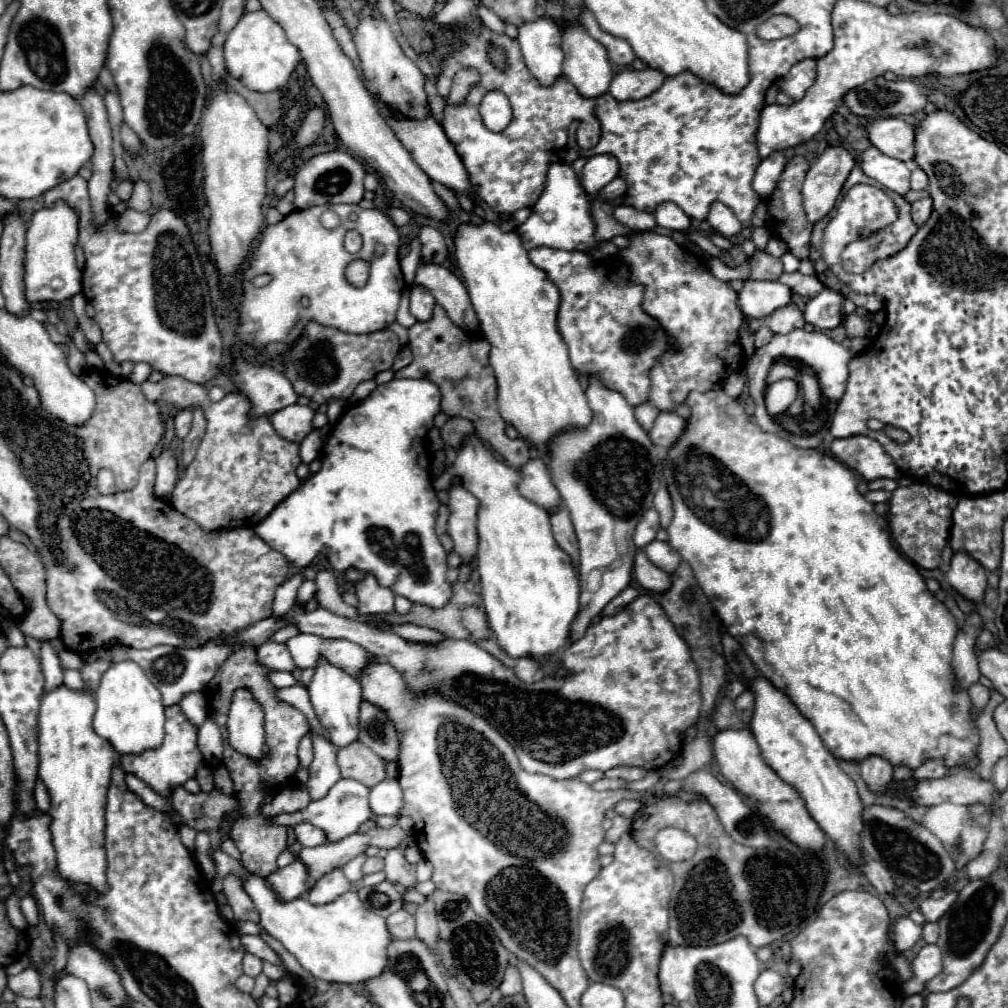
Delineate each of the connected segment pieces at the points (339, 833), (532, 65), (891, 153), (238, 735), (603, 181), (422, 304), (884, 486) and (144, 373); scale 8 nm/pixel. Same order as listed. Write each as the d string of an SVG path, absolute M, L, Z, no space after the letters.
M340 779L324 799L320 801L312 801L306 809L302 811L296 811L296 813L284 813L284 815L276 815L272 819L272 823L280 823L280 825L296 825L296 823L302 823L302 821L308 821L316 827L320 827L328 841L330 843L336 843L352 833L356 833L364 821L368 821L372 817L372 811L370 811L370 805L368 805L368 795L370 795L370 789L366 785L362 785L360 781L354 781L354 779Z
M538 19L532 23L524 23L518 29L518 43L522 47L522 55L528 71L538 79L538 83L554 83L562 75L562 33L560 25L552 19Z
M898 117L870 123L870 141L884 155L910 163L914 159L914 127Z
M238 689L232 698L227 720L230 745L252 759L268 753L264 730L264 712L247 689Z
M594 155L586 161L582 169L580 185L584 187L586 193L596 195L616 175L618 175L618 161L612 155Z
M412 287L410 289L410 313L416 317L416 321L432 319L432 311L434 311L434 297L424 287Z
M874 479L868 483L868 487L874 491L874 489L882 489L882 491L894 491L898 487L898 481L896 479Z
M136 363L134 365L134 371L132 371L132 375L128 377L132 383L136 383L136 385L140 385L140 383L144 383L148 377L150 377L150 373L152 373L152 367L148 365L148 363Z

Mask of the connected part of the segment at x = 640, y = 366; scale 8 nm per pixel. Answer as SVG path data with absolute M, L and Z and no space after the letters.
M530 249L528 257L560 291L558 331L570 349L574 371L596 377L604 387L620 391L632 407L644 403L650 391L648 373L656 359L668 351L668 335L640 307L644 287L604 269L582 251Z

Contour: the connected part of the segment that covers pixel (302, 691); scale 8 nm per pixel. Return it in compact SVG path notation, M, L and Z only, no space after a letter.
M294 685L294 687L286 687L286 689L278 689L278 699L294 705L296 709L300 709L306 717L308 717L308 723L312 725L312 731L328 737L328 731L322 727L322 723L318 721L316 713L314 713L314 707L310 703L310 697L308 697L308 691L306 687L302 685Z

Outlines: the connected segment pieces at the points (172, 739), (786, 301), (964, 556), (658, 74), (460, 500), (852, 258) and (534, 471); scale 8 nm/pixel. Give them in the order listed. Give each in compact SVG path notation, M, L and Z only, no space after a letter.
M172 705L166 709L166 737L164 743L154 751L144 751L142 755L124 755L122 757L122 769L126 773L136 773L138 779L142 779L154 793L158 793L164 799L170 799L172 789L178 785L184 785L188 779L196 775L198 765L202 763L202 755L196 745L196 727L184 717L178 705Z
M746 281L738 293L740 309L746 317L768 317L774 311L790 305L792 289L780 281Z
M958 551L952 555L946 579L958 593L972 601L982 601L982 595L988 585L986 569L966 551Z
M646 67L642 71L624 69L614 77L610 85L610 95L618 101L642 99L652 95L656 89L660 89L662 83L664 83L664 73L658 69L652 67Z
M454 481L450 489L450 519L448 519L448 535L454 541L454 551L470 563L478 553L478 499L468 493L458 481Z
M890 193L890 197L898 207L898 219L868 237L856 239L844 249L844 269L848 273L864 273L872 263L900 253L918 231L910 217L910 203L896 193Z
M530 459L522 471L520 471L522 483L520 483L520 493L540 505L542 509L548 511L548 507L560 507L562 499L560 493L556 491L552 477L548 475L548 469L542 459Z

